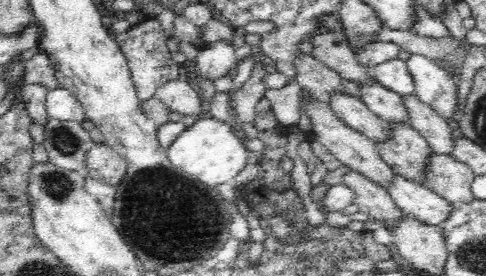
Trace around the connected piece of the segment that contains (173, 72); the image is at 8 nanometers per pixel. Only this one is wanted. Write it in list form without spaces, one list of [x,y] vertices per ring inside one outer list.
[[[145,17],[140,24],[131,26],[125,33],[117,35],[116,39],[122,54],[128,61],[131,79],[141,102],[154,96],[156,89],[164,83],[175,81],[179,77],[179,64],[171,59],[173,52],[170,50],[171,41],[158,19]]]

